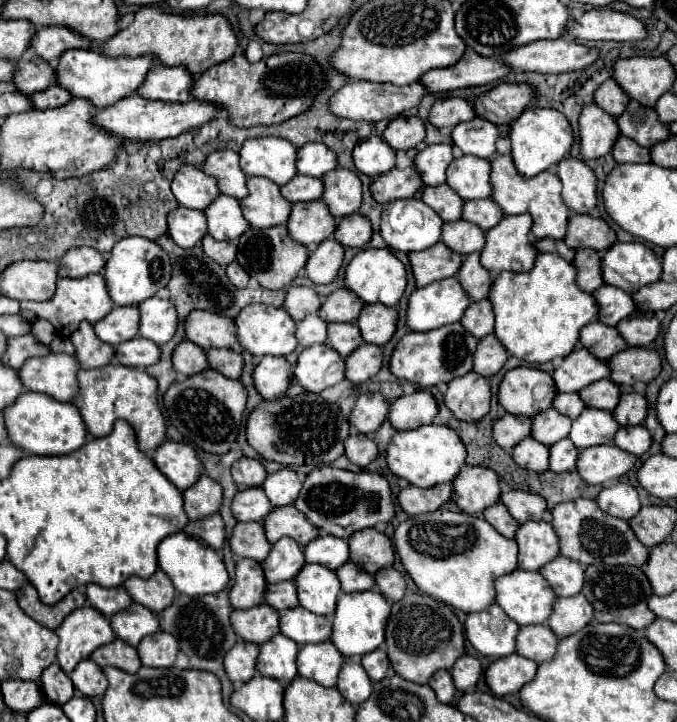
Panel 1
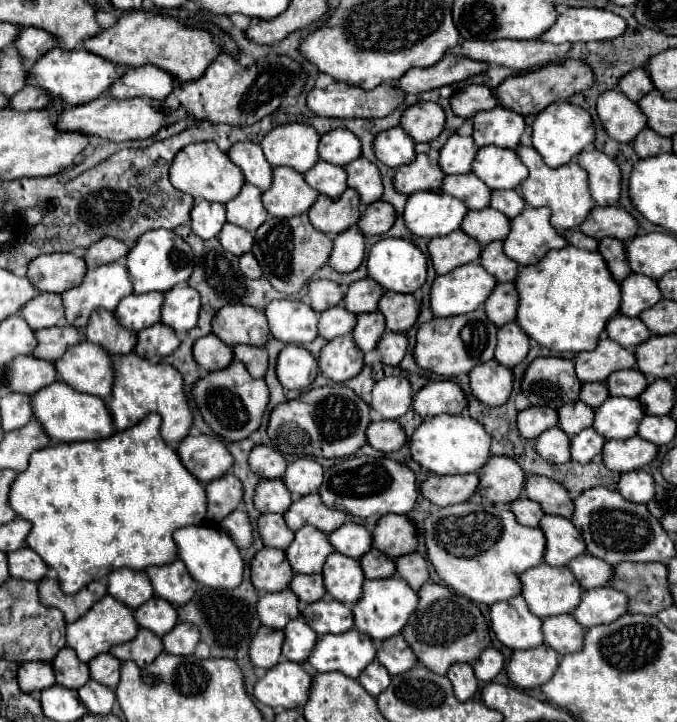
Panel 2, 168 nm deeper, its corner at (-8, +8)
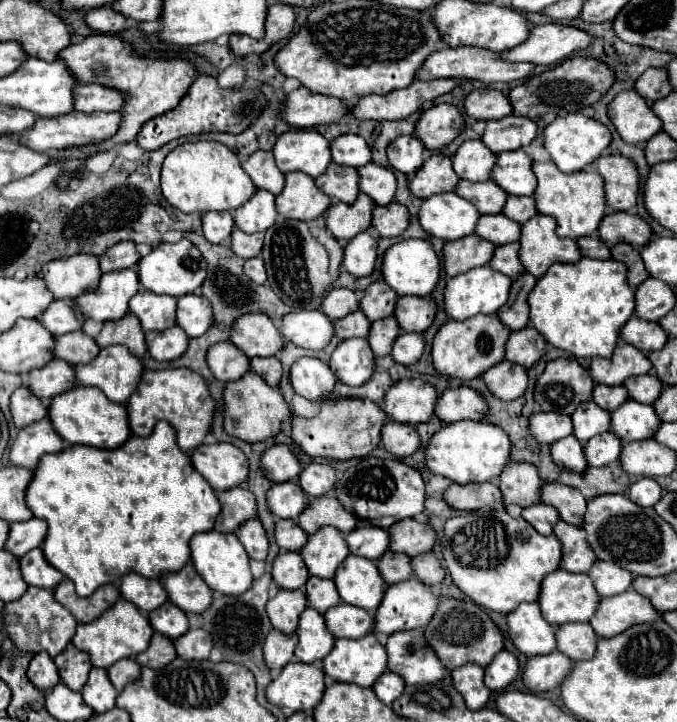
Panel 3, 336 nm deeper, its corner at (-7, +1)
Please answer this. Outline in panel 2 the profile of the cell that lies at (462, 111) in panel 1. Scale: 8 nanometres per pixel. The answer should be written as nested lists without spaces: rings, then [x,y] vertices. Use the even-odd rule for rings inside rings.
[[[465,86],[451,98],[451,108],[461,118],[473,118],[477,112],[497,106],[495,92],[489,86]]]

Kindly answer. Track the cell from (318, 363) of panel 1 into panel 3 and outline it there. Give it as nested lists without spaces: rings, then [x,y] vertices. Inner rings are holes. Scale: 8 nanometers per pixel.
[[[366,339],[342,341],[330,357],[330,369],[346,385],[362,385],[374,373],[374,353]]]

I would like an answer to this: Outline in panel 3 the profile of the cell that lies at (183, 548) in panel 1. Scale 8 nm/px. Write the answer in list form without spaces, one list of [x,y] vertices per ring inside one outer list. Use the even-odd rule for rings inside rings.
[[[216,530],[198,533],[190,539],[190,559],[202,575],[204,583],[224,595],[242,595],[252,585],[252,573],[248,567],[248,555],[238,543],[234,533],[218,533]]]

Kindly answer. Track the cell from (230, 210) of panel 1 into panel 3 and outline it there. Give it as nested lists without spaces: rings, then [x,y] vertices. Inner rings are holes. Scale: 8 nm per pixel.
[[[256,191],[242,207],[232,211],[234,227],[246,233],[266,231],[276,221],[276,207],[274,207],[274,195],[268,191]]]

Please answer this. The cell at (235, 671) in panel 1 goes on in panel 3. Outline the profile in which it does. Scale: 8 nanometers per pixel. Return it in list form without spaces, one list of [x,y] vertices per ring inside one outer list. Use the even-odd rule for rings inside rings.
[[[272,629],[266,635],[264,647],[262,647],[264,661],[266,661],[268,669],[282,669],[286,663],[290,663],[296,643],[298,643],[298,637],[294,633],[282,635],[280,631]]]

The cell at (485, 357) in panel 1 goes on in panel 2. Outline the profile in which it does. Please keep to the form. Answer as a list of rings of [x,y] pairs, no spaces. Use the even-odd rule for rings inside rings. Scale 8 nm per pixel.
[[[509,322],[499,328],[499,342],[495,350],[495,360],[507,368],[515,368],[521,364],[529,352],[529,336],[515,324]]]

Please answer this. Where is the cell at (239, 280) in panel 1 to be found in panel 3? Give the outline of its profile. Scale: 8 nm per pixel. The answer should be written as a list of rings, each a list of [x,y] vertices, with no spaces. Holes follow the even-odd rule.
[[[260,257],[246,259],[244,263],[244,275],[254,281],[254,283],[264,283],[266,281],[266,271],[264,271],[264,261]]]

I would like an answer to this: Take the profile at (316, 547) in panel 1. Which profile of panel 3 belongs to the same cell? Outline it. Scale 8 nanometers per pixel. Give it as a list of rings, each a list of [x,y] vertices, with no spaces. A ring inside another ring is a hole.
[[[358,523],[358,527],[350,533],[346,533],[346,545],[352,555],[366,557],[366,559],[380,559],[384,551],[388,549],[388,531],[380,527],[370,527],[370,523]],[[364,525],[364,527],[362,527]],[[368,525],[368,527],[366,527]]]

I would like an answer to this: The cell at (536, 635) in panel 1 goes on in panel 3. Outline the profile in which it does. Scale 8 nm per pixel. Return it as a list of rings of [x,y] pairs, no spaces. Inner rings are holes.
[[[564,623],[556,631],[556,647],[572,661],[592,659],[596,651],[596,633],[590,623]]]

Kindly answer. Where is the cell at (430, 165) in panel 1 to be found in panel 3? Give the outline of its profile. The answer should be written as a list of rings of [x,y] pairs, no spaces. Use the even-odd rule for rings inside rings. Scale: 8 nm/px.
[[[472,139],[458,147],[452,159],[452,167],[460,179],[486,181],[494,161],[494,153],[484,143],[480,143],[480,139]]]

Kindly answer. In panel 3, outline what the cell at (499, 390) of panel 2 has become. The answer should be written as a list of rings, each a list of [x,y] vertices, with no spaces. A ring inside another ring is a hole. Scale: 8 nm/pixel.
[[[502,361],[498,365],[494,365],[492,369],[488,369],[482,375],[486,387],[490,389],[490,393],[498,399],[510,401],[510,399],[518,399],[520,395],[524,395],[524,389],[528,385],[528,377],[526,377],[526,369],[518,367],[514,363]]]

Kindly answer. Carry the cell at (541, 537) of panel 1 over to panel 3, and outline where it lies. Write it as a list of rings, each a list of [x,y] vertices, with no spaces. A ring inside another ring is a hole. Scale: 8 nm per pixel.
[[[558,521],[554,525],[554,535],[562,543],[560,567],[570,573],[588,573],[590,565],[596,561],[592,549],[586,541],[586,531],[582,527]]]

